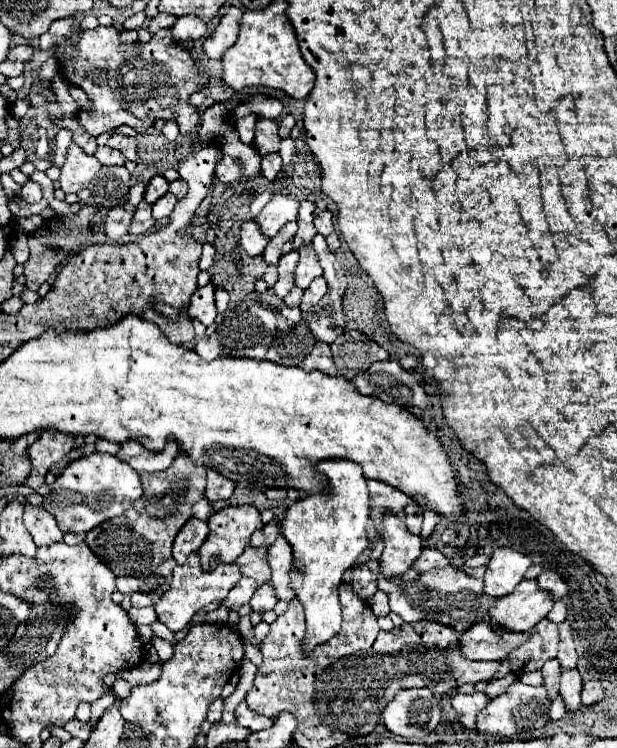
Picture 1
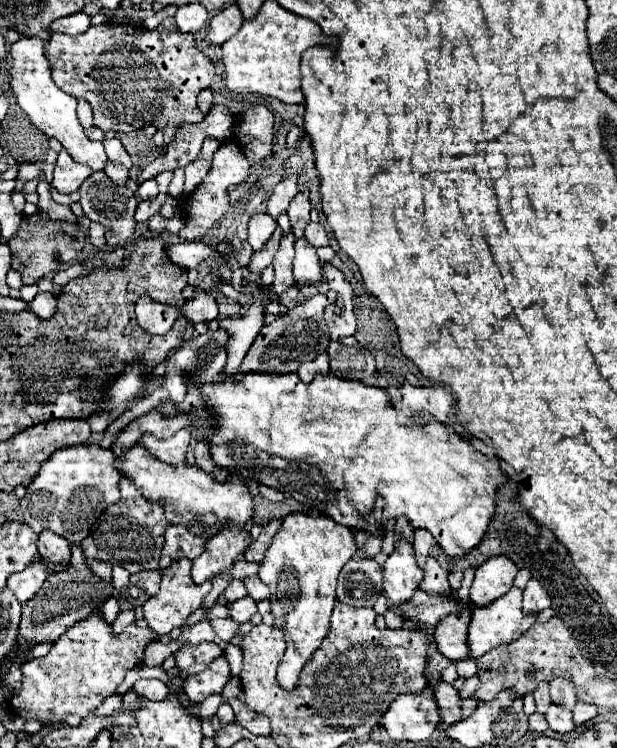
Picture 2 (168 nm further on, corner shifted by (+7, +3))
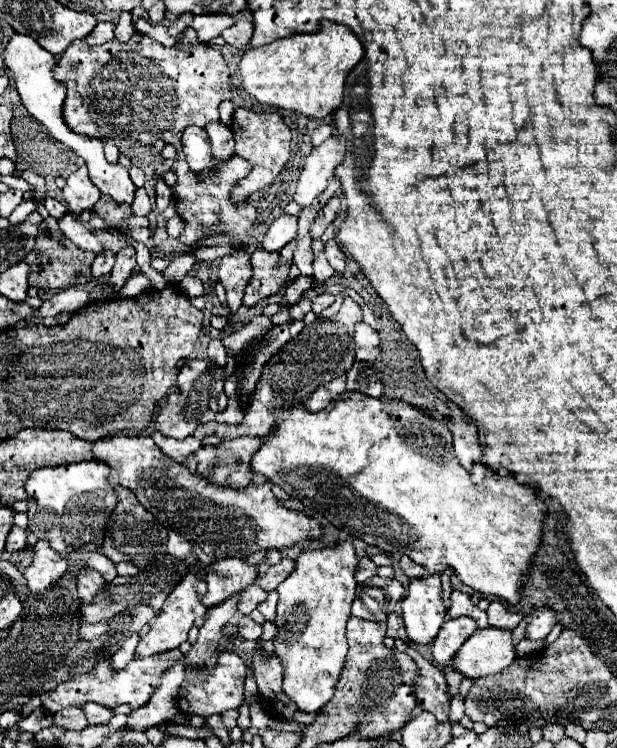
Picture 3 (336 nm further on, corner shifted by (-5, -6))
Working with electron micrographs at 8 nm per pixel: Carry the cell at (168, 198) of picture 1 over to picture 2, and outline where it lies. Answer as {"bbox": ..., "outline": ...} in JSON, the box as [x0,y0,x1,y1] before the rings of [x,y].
{"bbox":[134,193,166,223],"outline":[[[160,193],[156,195],[154,199],[150,201],[140,201],[138,207],[136,207],[136,213],[134,213],[134,219],[140,223],[140,221],[148,221],[152,215],[156,215],[160,211],[160,207],[164,205],[166,201],[166,193]]]}

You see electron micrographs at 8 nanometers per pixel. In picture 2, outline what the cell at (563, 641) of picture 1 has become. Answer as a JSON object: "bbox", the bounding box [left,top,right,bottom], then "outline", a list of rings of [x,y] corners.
{"bbox":[550,677,576,711],"outline":[[[556,677],[550,683],[550,695],[552,695],[552,703],[566,707],[568,711],[572,711],[574,703],[576,703],[576,695],[574,695],[574,687],[570,683],[570,679],[566,677]]]}

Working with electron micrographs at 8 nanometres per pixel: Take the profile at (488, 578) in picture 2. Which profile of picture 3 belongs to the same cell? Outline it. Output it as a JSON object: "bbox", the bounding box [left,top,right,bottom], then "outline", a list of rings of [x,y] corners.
{"bbox":[488,604,522,630],"outline":[[[490,604],[488,610],[488,624],[494,628],[504,628],[504,630],[514,630],[518,622],[522,620],[522,612],[512,612],[504,604]]]}

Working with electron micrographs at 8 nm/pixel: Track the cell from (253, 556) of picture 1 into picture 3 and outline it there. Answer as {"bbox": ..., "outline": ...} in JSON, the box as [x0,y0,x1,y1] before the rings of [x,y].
{"bbox":[258,592,278,620],"outline":[[[268,592],[268,598],[258,606],[258,610],[264,614],[266,620],[274,620],[274,616],[276,616],[276,602],[278,602],[278,594],[276,592]]]}

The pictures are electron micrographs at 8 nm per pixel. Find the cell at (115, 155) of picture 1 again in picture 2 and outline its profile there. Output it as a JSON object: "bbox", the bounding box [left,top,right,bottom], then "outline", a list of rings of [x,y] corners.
{"bbox":[106,161,130,185],"outline":[[[108,161],[108,167],[106,167],[106,175],[112,179],[112,183],[116,185],[126,185],[130,175],[128,175],[128,169],[124,165],[118,165],[118,163],[112,163]]]}

